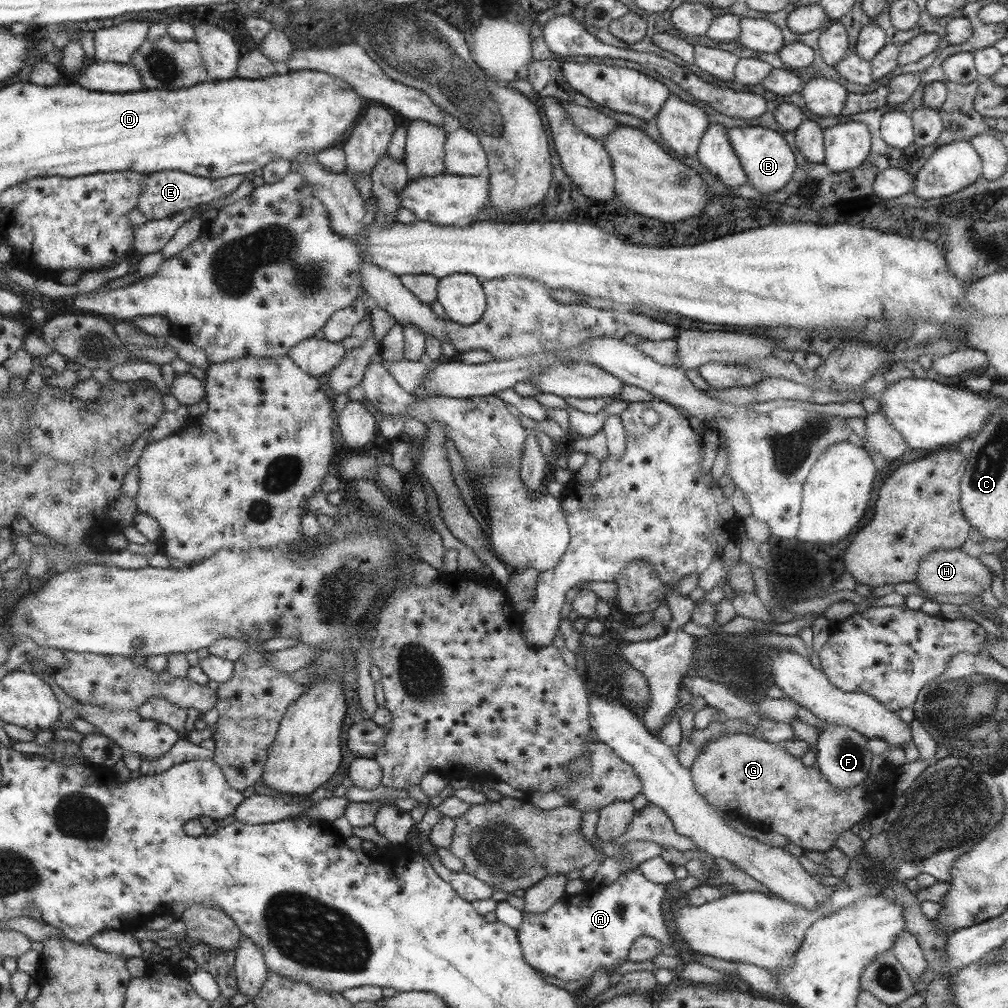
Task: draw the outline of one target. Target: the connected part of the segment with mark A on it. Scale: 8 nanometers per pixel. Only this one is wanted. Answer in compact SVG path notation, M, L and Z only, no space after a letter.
M636 867L622 873L600 891L586 890L575 895L565 895L545 913L524 913L518 935L525 961L534 970L542 970L562 980L584 980L592 977L596 970L604 970L611 975L615 968L625 964L629 950L638 937L654 937L661 944L672 946L674 939L668 933L662 915L662 900L667 893L667 885L648 880L639 867Z

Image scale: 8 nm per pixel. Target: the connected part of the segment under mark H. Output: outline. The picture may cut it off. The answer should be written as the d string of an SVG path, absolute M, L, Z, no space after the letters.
M961 549L936 551L918 566L914 583L919 590L931 596L969 594L971 597L978 597L982 595L982 591L992 587L992 570L984 566L979 558L972 558Z

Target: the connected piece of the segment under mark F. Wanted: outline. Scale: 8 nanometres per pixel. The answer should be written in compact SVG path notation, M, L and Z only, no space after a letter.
M827 724L826 727L818 728L818 730L819 739L815 765L829 779L829 782L840 790L860 786L861 782L868 778L873 758L873 754L867 747L866 736L847 726L838 726L837 724Z

